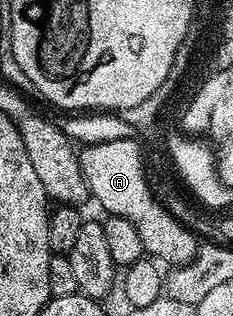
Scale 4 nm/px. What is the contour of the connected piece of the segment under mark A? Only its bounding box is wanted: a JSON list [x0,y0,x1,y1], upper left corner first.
[79,137,197,267]

